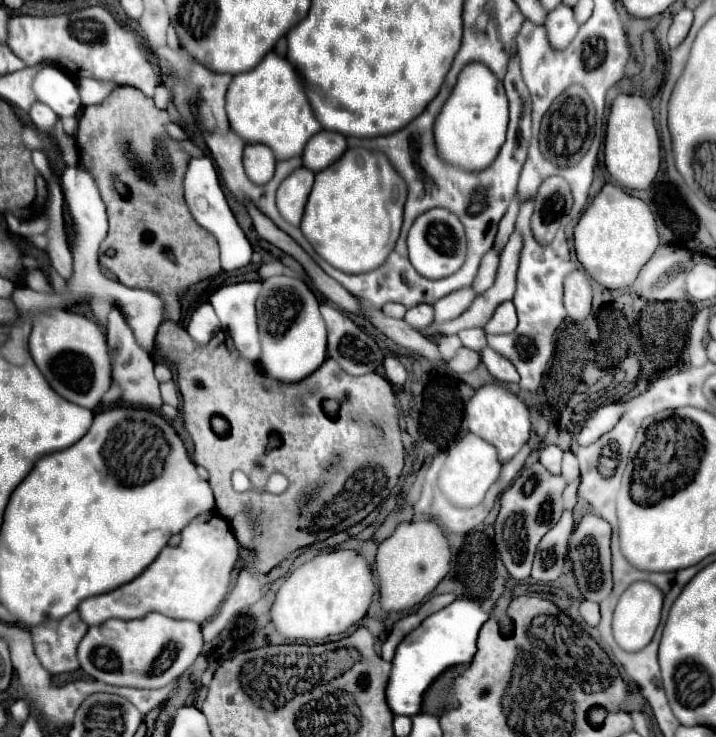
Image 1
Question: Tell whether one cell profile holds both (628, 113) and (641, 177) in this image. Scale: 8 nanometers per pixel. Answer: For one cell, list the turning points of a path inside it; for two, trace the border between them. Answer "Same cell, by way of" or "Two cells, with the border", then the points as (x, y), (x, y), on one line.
Same cell, by way of (637, 146)

